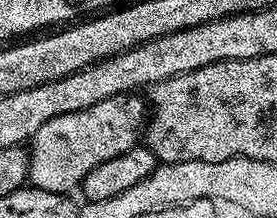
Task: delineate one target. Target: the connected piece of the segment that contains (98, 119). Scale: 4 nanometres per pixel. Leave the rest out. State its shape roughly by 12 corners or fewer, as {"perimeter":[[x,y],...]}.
{"perimeter":[[140,94],[51,117],[27,144],[29,183],[69,195],[138,146]]}

